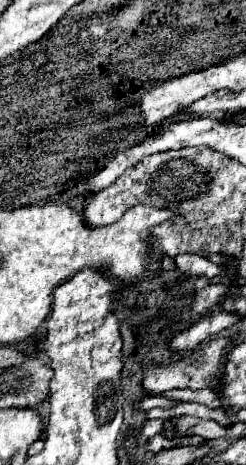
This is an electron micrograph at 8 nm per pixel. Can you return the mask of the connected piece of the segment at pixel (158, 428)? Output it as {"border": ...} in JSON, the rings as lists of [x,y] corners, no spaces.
{"border":[[[150,420],[150,422],[144,422],[140,434],[142,434],[144,438],[152,438],[152,436],[156,436],[156,434],[162,432],[162,426],[164,426],[162,420]]]}

